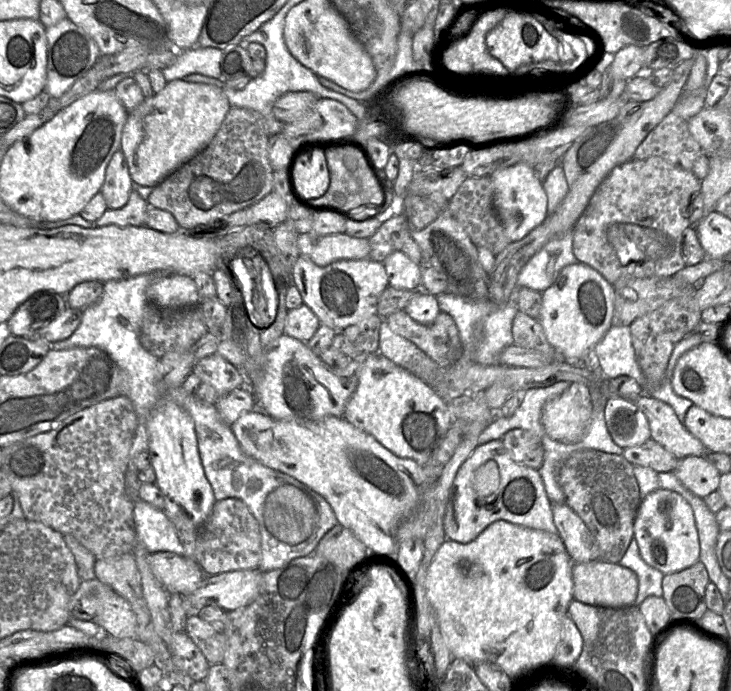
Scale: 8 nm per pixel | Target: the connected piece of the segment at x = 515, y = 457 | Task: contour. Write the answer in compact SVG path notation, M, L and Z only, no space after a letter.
M517 428L508 431L501 440L513 461L536 470L541 468L544 448L536 434Z

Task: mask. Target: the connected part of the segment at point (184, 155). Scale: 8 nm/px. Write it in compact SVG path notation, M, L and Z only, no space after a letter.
M176 79L128 113L122 130L121 150L133 183L156 187L204 150L217 134L229 109L229 101L217 86Z

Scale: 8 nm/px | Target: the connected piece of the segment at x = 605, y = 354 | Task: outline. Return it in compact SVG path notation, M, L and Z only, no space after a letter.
M611 326L592 350L607 379L629 376L644 387L645 378L635 358L630 326Z

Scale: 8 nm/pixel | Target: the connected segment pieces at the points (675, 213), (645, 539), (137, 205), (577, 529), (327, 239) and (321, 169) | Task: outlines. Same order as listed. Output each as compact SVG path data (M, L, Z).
M652 156L645 160L631 159L614 167L611 172L600 183L593 193L586 209L581 214L573 227L573 254L578 262L587 264L599 272L611 285L620 279L635 279L647 277L672 277L678 271L682 270L686 264L682 256L682 242L684 231L691 226L688 219L688 207L692 197L701 189L701 180L699 180L692 171L686 171L677 168L664 159Z
M659 488L641 500L634 521L634 538L641 558L664 575L689 568L700 558L693 510L680 494L670 490Z
M136 190L130 192L127 204L120 209L107 209L103 215L94 222L96 227L108 225L144 226L146 225L148 202Z
M552 504L554 524L574 563L600 559L600 550L583 520L567 505Z
M314 233L298 235L300 255L308 257L320 267L339 260L361 260L370 255L366 238L355 238L346 233L320 236Z
M315 149L302 155L296 163L294 178L302 197L322 197L330 185L330 173L324 151Z

